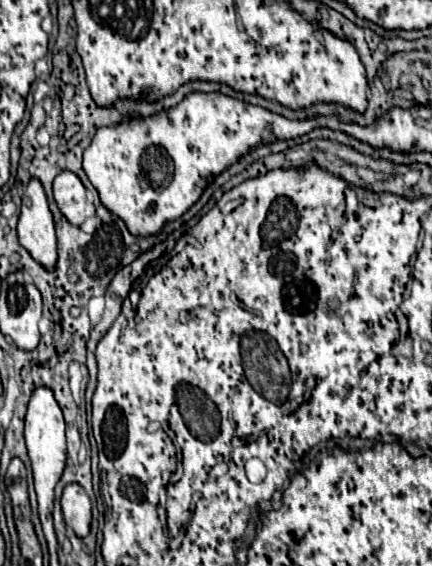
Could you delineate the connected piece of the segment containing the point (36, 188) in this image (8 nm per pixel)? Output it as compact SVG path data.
M32 177L22 199L22 211L18 219L20 245L44 267L56 263L56 233L54 219L48 207L48 197L40 179Z

